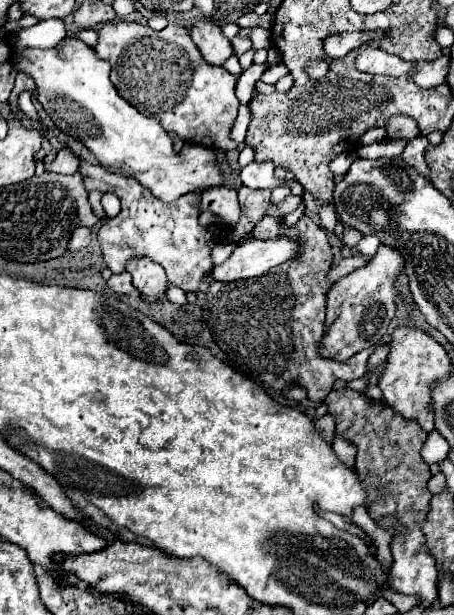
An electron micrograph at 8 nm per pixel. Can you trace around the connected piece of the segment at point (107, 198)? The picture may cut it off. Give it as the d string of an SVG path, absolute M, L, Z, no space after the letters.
M112 192L103 194L101 204L108 218L117 216L121 210L119 198Z

